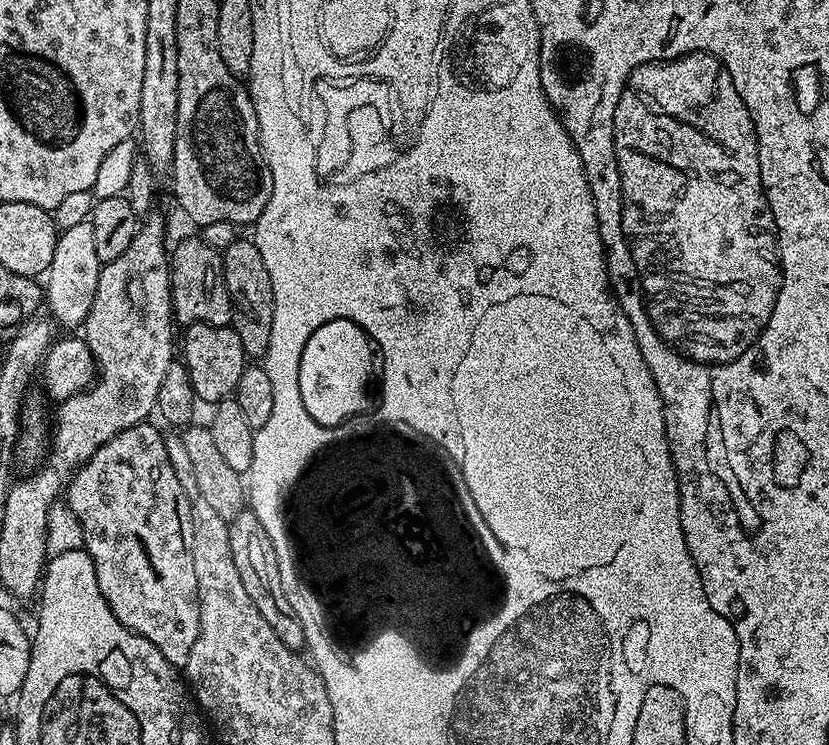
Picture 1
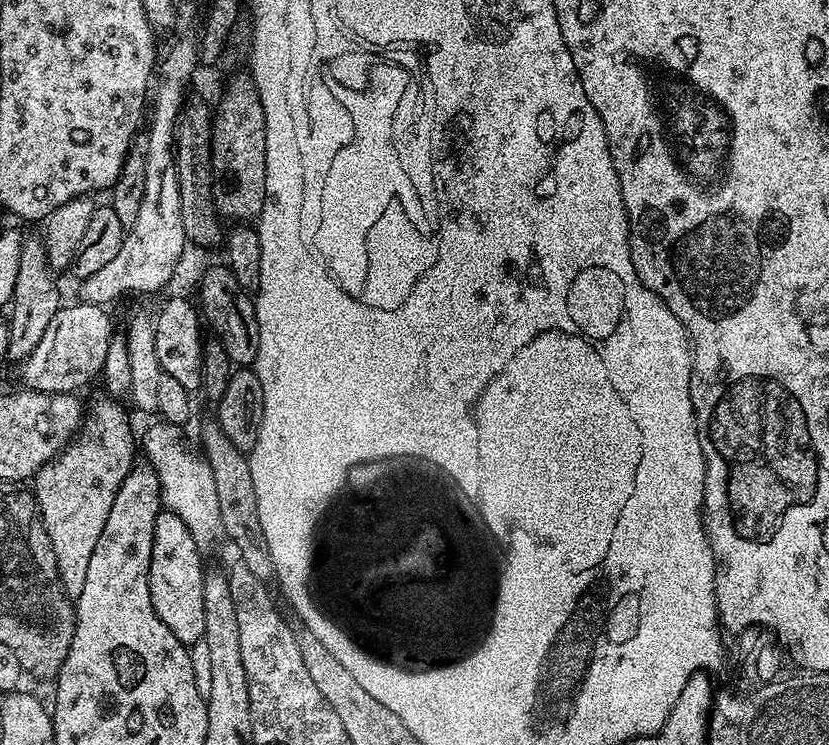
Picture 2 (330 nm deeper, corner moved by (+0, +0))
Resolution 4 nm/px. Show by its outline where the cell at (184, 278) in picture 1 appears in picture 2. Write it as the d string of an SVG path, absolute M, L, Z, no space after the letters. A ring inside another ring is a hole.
M219 262L213 268L207 269L202 274L198 287L198 308L202 313L202 320L205 325L212 327L211 335L222 342L226 354L232 359L233 365L252 366L258 358L258 318L256 317L256 306L253 297L242 286L238 286L238 278L229 270L227 263Z

